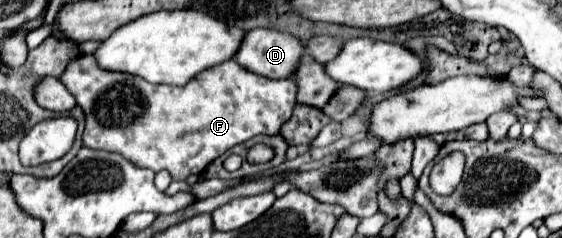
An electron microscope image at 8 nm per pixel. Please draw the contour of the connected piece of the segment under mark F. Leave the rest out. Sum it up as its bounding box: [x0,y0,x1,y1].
[60,54,298,180]

